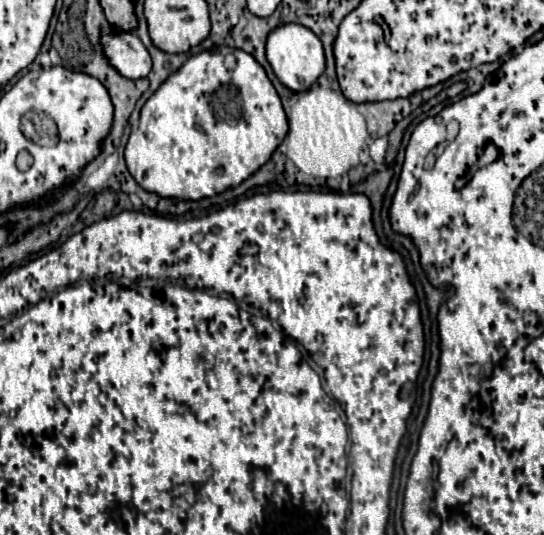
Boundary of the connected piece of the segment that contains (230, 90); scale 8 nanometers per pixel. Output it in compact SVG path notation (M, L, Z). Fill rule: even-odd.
M212 48L212 52L200 52L192 56L142 106L138 132L130 134L124 156L130 174L144 190L154 192L162 198L202 200L242 184L246 180L244 172L252 176L260 168L260 160L256 154L258 142L254 140L258 130L252 130L246 122L252 114L268 114L268 160L278 144L284 140L288 132L288 120L278 92L268 80L264 68L252 56L248 56L248 52L240 52L234 48L232 56L236 58L236 66L228 70L224 58L230 54L230 50L232 48Z

